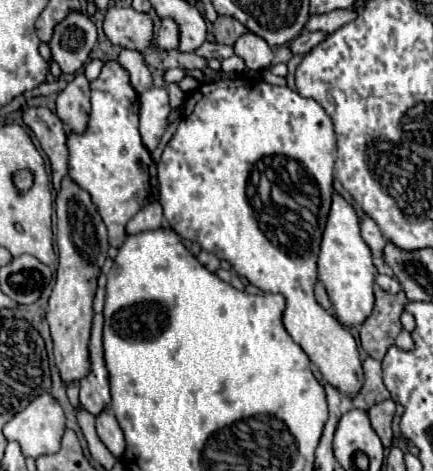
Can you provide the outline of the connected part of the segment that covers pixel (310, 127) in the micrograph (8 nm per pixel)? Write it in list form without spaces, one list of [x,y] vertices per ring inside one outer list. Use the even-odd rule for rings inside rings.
[[[239,78],[201,84],[187,96],[187,102],[183,104],[183,120],[169,144],[163,148],[161,160],[157,164],[159,202],[163,206],[165,220],[169,220],[169,226],[181,238],[197,242],[203,250],[213,252],[219,260],[227,260],[239,276],[245,276],[253,286],[261,288],[263,292],[283,294],[287,300],[283,312],[283,326],[287,328],[291,338],[319,368],[325,382],[329,382],[339,394],[355,398],[363,388],[363,368],[357,344],[351,332],[343,324],[339,324],[333,314],[325,312],[313,296],[313,286],[317,280],[315,262],[319,252],[319,240],[325,230],[333,196],[333,164],[337,158],[337,146],[335,132],[331,130],[331,118],[323,112],[323,108],[315,100],[303,98],[287,86],[281,88],[263,80]],[[263,160],[265,176],[271,182],[273,202],[297,212],[313,228],[313,246],[305,248],[303,254],[297,254],[293,246],[285,246],[283,242],[273,244],[273,240],[269,240],[259,228],[259,222],[253,220],[253,208],[247,198],[247,180],[251,168]]]

